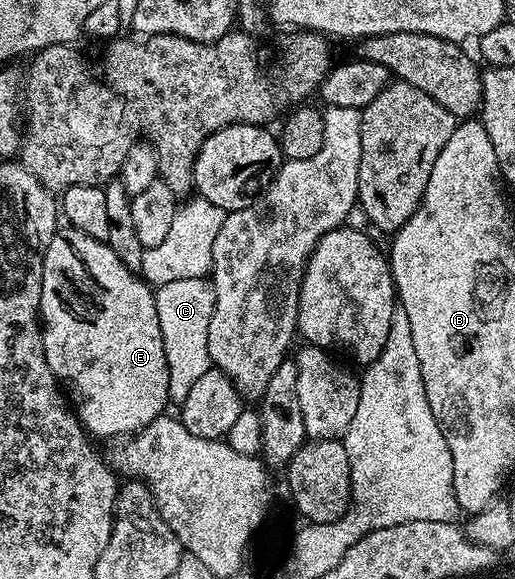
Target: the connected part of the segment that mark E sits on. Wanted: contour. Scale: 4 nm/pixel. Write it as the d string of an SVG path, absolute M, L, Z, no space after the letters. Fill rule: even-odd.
M70 228L56 229L53 240L49 240L49 248L45 252L43 271L41 272L41 304L39 305L41 325L43 328L43 347L45 348L45 360L49 368L55 373L55 377L65 387L73 409L79 415L84 430L90 435L101 438L119 438L130 436L144 430L150 422L157 420L169 406L167 393L169 392L169 364L165 360L165 344L161 340L161 324L157 320L157 304L155 303L154 289L144 282L136 271L125 268L121 260L117 260L117 252L109 248L106 242L93 240L93 236L85 236L85 232Z

